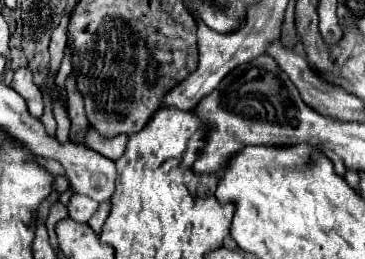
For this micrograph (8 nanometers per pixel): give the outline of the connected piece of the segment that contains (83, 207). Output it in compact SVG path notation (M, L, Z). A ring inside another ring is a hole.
M73 193L71 201L69 201L69 217L77 223L87 223L91 219L91 215L97 211L99 203L85 197L85 195L77 195Z

